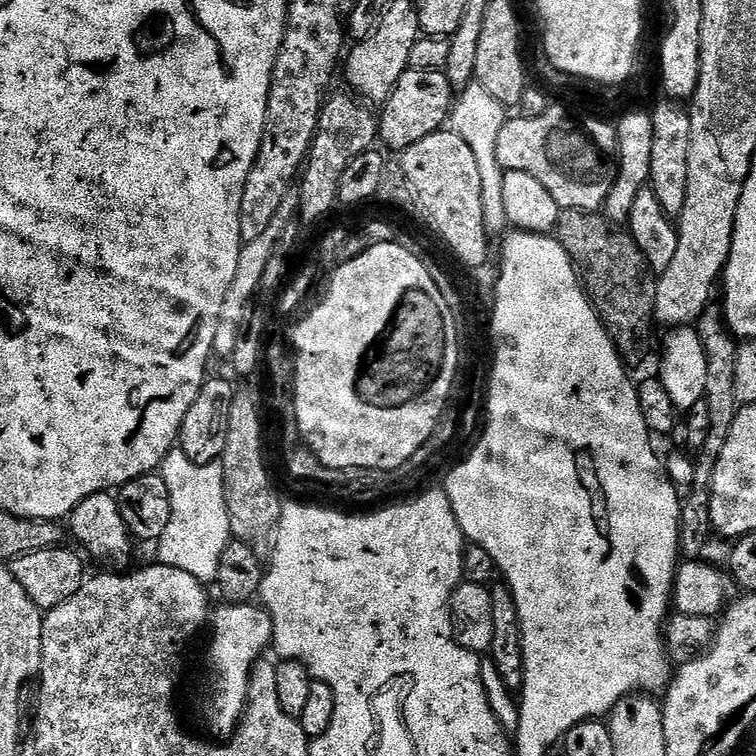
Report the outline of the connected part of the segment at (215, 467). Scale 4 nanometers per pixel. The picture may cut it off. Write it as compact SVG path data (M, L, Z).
M173 450L165 456L158 472L164 482L164 491L168 493L170 506L166 530L158 541L159 563L185 572L201 582L215 581L225 559L224 547L232 536L224 498L224 471L219 463L194 464L184 452Z

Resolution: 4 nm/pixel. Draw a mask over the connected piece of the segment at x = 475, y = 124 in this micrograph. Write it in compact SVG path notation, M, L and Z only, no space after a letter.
M461 91L454 107L451 109L450 116L454 121L455 127L460 133L460 137L470 146L474 154L474 162L478 164L478 174L482 184L482 204L484 206L484 222L494 233L503 230L509 223L506 208L503 205L503 178L505 170L500 168L496 157L496 147L498 146L499 134L504 128L504 123L500 120L500 112L496 112L499 101L492 104L494 97L487 93L479 94L472 92L472 100Z

